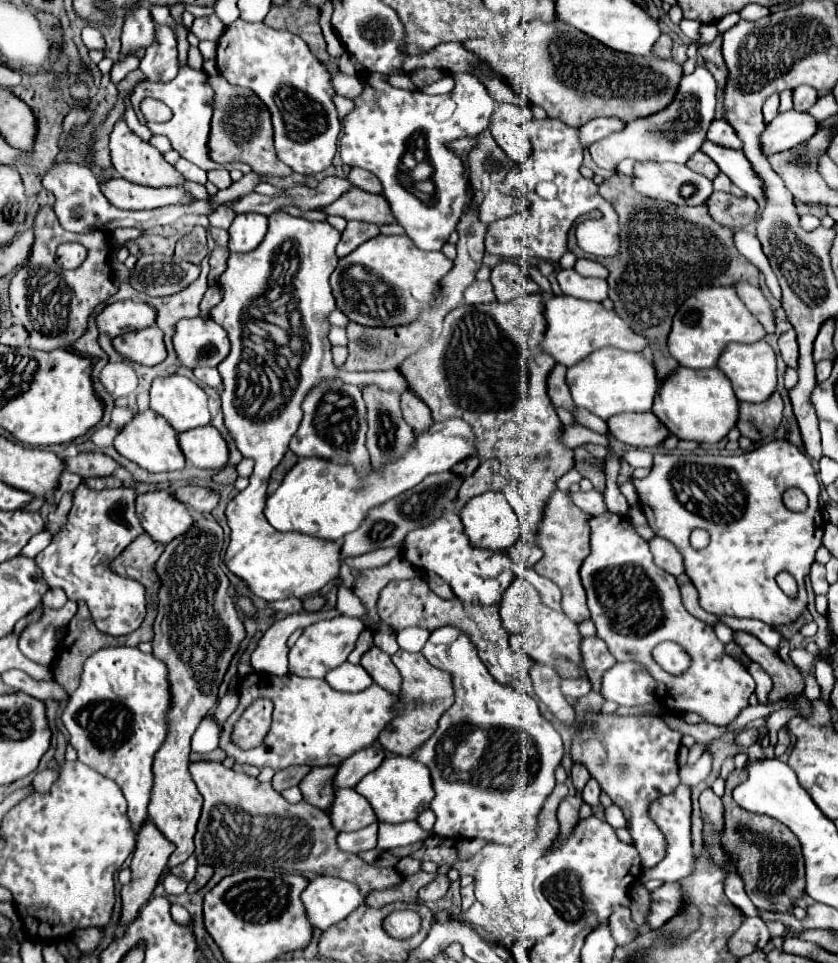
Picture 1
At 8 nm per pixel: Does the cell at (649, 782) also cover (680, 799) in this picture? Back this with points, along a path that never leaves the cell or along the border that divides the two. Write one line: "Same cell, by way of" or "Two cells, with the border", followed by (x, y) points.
Two cells, with the border (665, 852), (666, 840), (663, 838), (663, 833), (659, 830), (659, 827), (650, 817), (649, 808), (656, 799), (673, 793), (681, 784)

